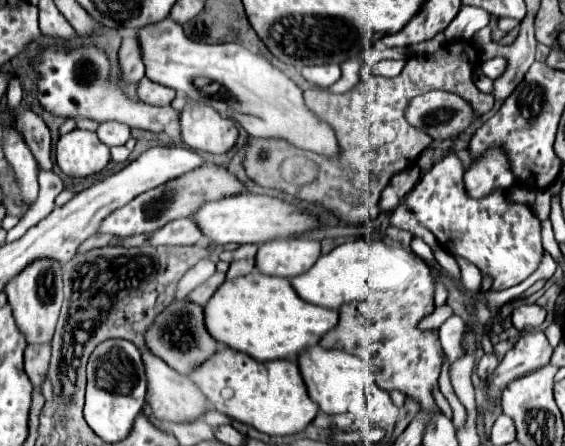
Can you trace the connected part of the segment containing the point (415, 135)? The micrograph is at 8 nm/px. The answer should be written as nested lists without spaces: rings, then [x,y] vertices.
[[[470,42],[462,44],[448,44],[440,48],[434,54],[426,56],[412,56],[404,70],[396,78],[382,78],[374,76],[366,82],[360,82],[352,90],[344,94],[334,94],[326,88],[310,88],[304,92],[304,102],[312,112],[326,124],[332,126],[336,132],[338,144],[342,148],[338,160],[330,160],[324,156],[312,154],[314,162],[320,166],[320,174],[312,184],[306,186],[292,186],[280,178],[280,164],[284,158],[294,156],[294,154],[304,154],[304,150],[296,148],[294,144],[282,140],[282,138],[248,138],[248,148],[242,158],[242,166],[246,170],[246,176],[272,190],[286,192],[290,196],[296,196],[298,200],[306,200],[310,204],[318,204],[332,214],[336,214],[342,222],[348,224],[358,224],[358,222],[372,222],[376,220],[378,212],[378,196],[382,188],[390,182],[392,176],[398,172],[406,170],[418,156],[422,154],[422,148],[430,144],[430,138],[418,130],[406,124],[404,120],[404,108],[410,98],[430,92],[430,90],[446,90],[462,96],[468,100],[476,114],[482,116],[494,106],[494,98],[490,94],[480,92],[474,88],[472,82],[472,70],[474,70],[474,56],[476,64],[478,60],[478,50]]]

